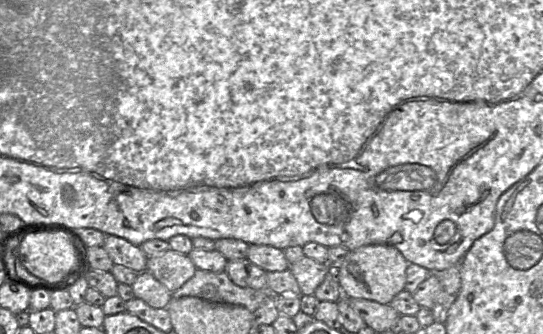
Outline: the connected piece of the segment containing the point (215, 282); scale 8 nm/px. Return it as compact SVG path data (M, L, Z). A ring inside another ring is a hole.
M196 269L195 274L181 288L173 292L173 298L186 296L220 304L242 306L252 313L269 297L268 290L256 290L236 285L224 272Z

